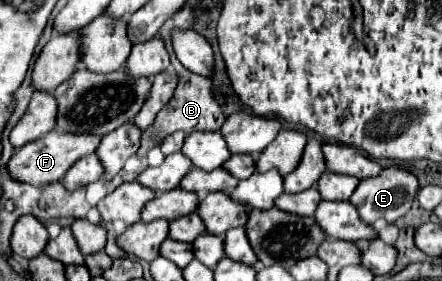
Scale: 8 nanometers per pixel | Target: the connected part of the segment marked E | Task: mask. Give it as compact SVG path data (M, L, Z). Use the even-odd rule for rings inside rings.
M387 167L377 177L361 179L357 189L353 191L349 203L359 211L361 221L367 225L375 225L379 219L383 219L387 223L395 223L399 217L403 217L411 209L417 189L419 189L419 185L417 185L415 175L411 175L409 171L397 169L397 167Z

